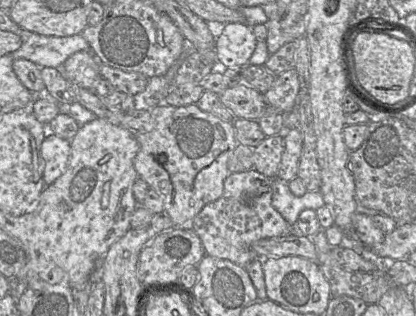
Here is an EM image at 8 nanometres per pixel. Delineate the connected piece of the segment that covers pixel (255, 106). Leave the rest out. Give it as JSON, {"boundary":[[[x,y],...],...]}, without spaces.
{"boundary":[[[246,83],[228,87],[219,97],[236,118],[258,120],[268,107],[264,94]]]}

